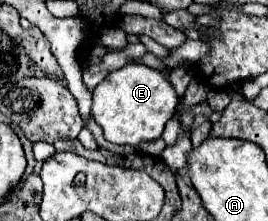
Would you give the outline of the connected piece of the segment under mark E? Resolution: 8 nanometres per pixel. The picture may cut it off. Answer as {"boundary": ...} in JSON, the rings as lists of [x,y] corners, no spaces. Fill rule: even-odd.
{"boundary":[[[128,63],[118,71],[112,71],[96,89],[92,115],[104,131],[104,139],[114,145],[140,145],[154,141],[162,135],[168,119],[174,115],[178,95],[168,79],[146,65]]]}

